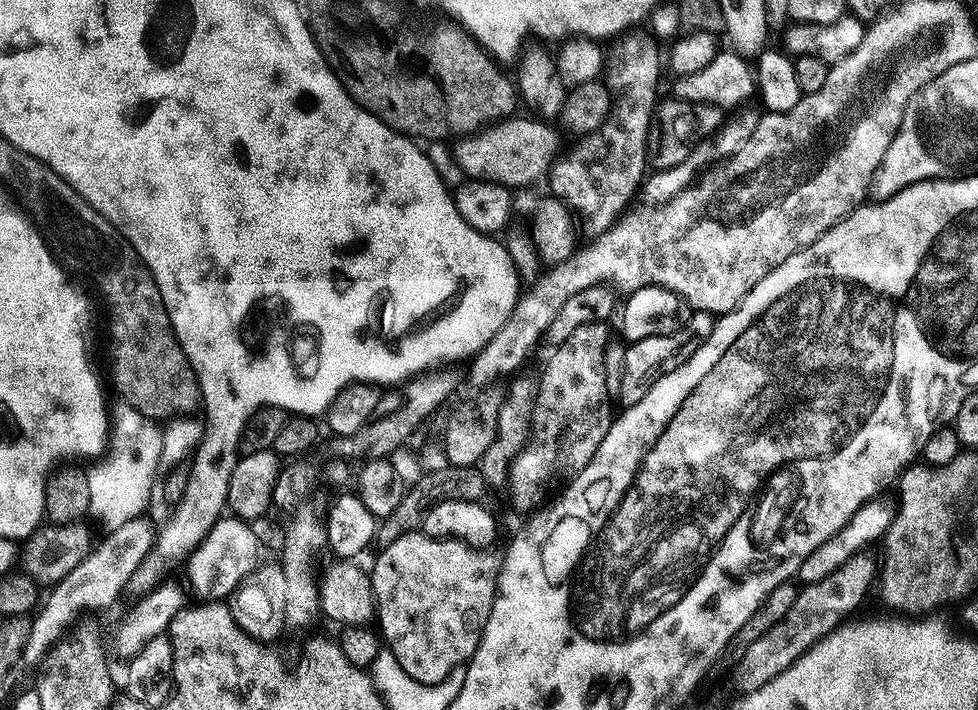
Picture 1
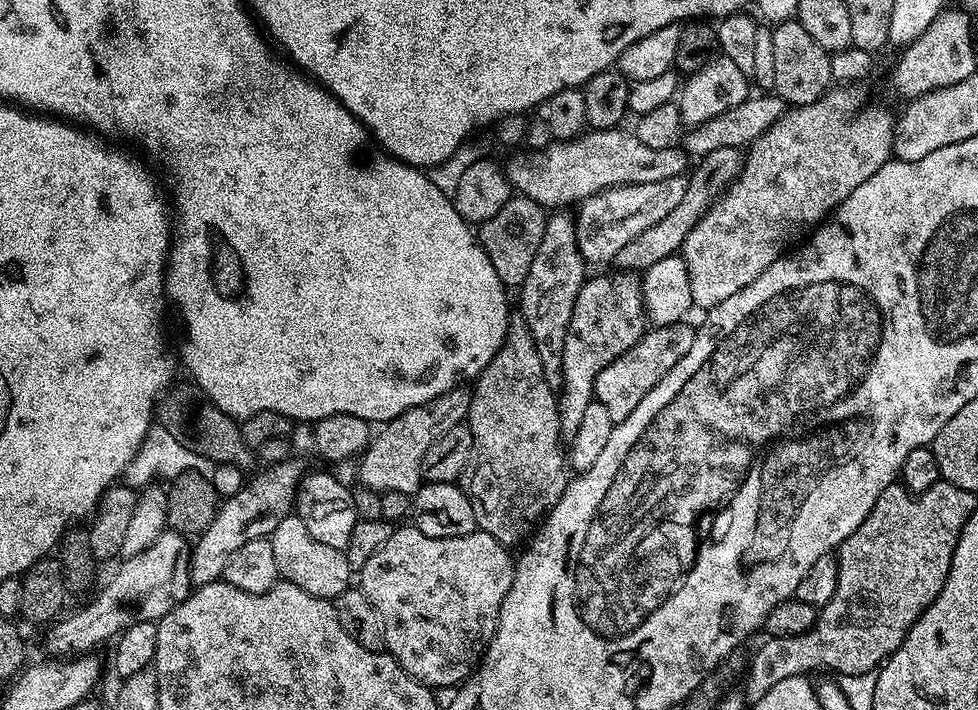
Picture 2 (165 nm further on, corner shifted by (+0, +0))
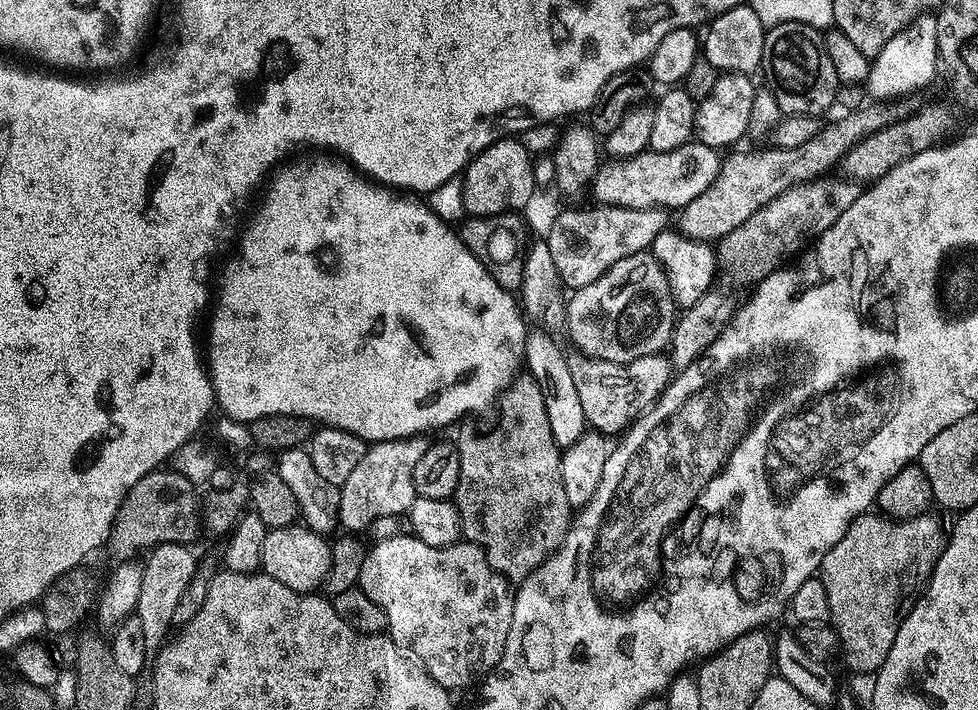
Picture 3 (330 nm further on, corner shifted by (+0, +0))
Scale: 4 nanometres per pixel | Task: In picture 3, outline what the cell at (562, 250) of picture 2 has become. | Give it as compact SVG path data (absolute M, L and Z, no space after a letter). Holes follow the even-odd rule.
M529 331L524 347L524 364L527 375L533 376L542 390L542 403L546 405L546 419L550 422L550 434L561 450L573 446L586 432L586 421L582 414L582 401L574 386L574 377L570 374L568 356L554 344L544 332Z

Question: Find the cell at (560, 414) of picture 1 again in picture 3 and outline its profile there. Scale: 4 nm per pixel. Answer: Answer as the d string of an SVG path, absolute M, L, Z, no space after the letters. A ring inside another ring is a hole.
M645 250L638 254L630 254L626 258L622 258L622 262L614 262L614 266L610 266L602 274L602 278L598 278L594 282L590 282L590 286L582 286L575 289L571 293L572 301L568 304L568 334L573 342L577 344L579 351L585 356L591 356L593 360L605 360L606 362L618 362L625 364L626 362L634 362L634 358L642 358L643 356L654 356L663 353L665 349L671 345L672 332L676 328L678 319L678 305L676 299L672 297L670 290L670 282L667 274L664 273L664 268L656 261L656 257L651 251Z

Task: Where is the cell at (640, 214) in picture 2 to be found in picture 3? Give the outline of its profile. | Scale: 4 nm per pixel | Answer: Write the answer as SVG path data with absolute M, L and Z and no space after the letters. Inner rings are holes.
M595 206L596 208L568 208L552 220L546 239L554 266L558 266L561 285L575 290L590 286L614 262L622 262L630 254L651 249L654 238L665 231L669 213L663 208L617 208Z

